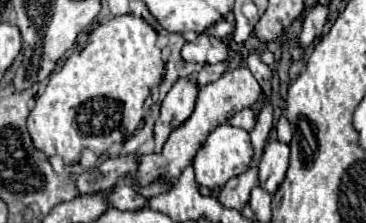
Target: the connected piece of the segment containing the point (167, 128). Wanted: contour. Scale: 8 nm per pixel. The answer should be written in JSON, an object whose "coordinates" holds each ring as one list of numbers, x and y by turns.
{"coordinates":[[177,78,173,88,167,92,165,100,161,102,159,120,155,122,155,128,153,128,155,152,159,152,159,148,163,148,165,140,173,132,173,128,183,124,183,120,187,120,191,116,191,112,195,108,197,92,199,92,199,86,191,78]]}

